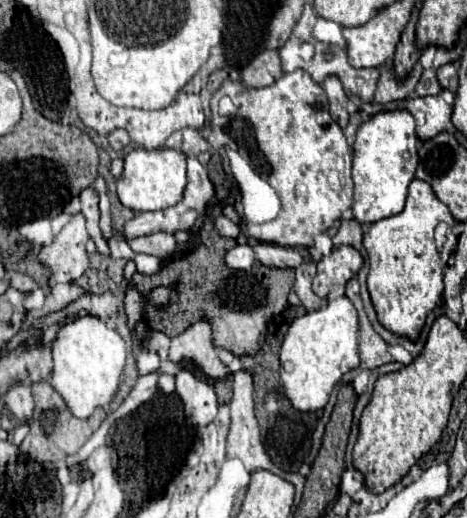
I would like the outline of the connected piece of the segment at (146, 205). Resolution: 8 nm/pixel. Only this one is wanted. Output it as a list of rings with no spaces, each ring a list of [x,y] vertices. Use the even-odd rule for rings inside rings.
[[[131,149],[125,157],[123,173],[117,181],[117,195],[121,203],[129,209],[137,211],[157,211],[167,209],[175,203],[179,203],[179,197],[183,197],[183,189],[187,185],[187,165],[185,155],[177,149]]]

